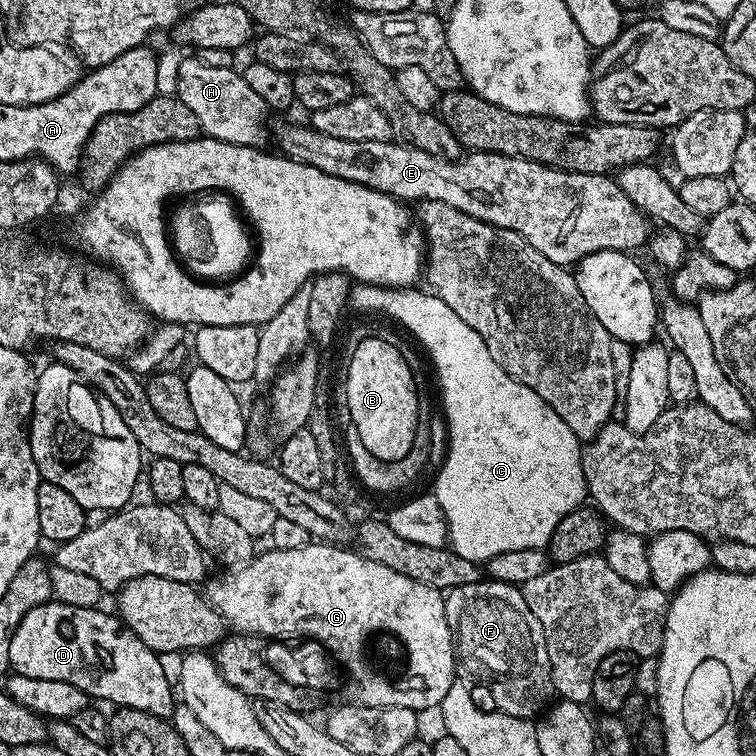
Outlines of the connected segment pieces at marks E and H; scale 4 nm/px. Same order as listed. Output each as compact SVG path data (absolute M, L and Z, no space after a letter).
M305 123L282 125L276 132L276 144L280 147L277 149L289 160L309 164L334 178L378 190L401 202L446 202L446 206L454 206L454 210L462 210L462 214L470 214L499 228L514 230L522 234L522 238L526 238L526 242L538 250L538 254L546 254L546 258L555 264L572 266L583 256L595 252L631 253L636 250L632 248L643 249L650 239L649 217L638 206L634 206L630 198L626 198L619 183L608 174L567 172L497 152L469 151L459 159L447 160L442 156L431 156L422 149L413 148L410 143L397 142L395 139L386 142L349 142L347 138L330 138L330 134L322 134Z
M184 58L178 70L175 95L186 102L188 109L198 118L200 131L204 136L231 144L260 146L264 140L264 119L270 116L270 109L255 90L246 86L243 75L232 68L202 66L194 58Z

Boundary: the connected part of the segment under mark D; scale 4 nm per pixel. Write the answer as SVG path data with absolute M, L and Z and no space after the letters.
M55 598L34 606L10 638L11 671L26 678L70 682L93 701L109 700L112 706L171 717L174 692L166 682L166 674L162 674L159 655L150 651L119 615L100 611L99 607L70 606Z

